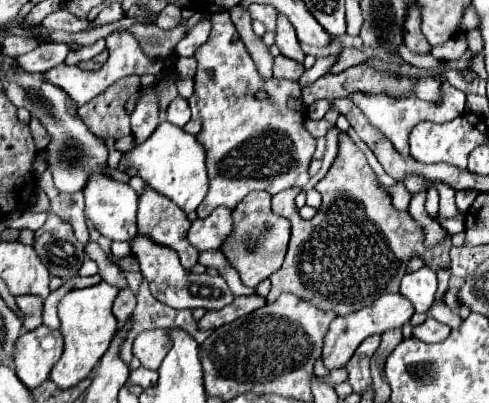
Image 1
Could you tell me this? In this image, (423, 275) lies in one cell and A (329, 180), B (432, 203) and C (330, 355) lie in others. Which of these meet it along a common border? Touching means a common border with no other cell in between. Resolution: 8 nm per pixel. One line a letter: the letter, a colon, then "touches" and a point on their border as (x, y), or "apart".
A: touches (400, 282)
B: apart
C: touches (408, 300)

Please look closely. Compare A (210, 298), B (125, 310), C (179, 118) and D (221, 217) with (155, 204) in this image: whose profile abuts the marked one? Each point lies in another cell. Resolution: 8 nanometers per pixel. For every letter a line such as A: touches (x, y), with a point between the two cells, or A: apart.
A: touches (166, 246)
B: apart
C: apart
D: touches (189, 240)

